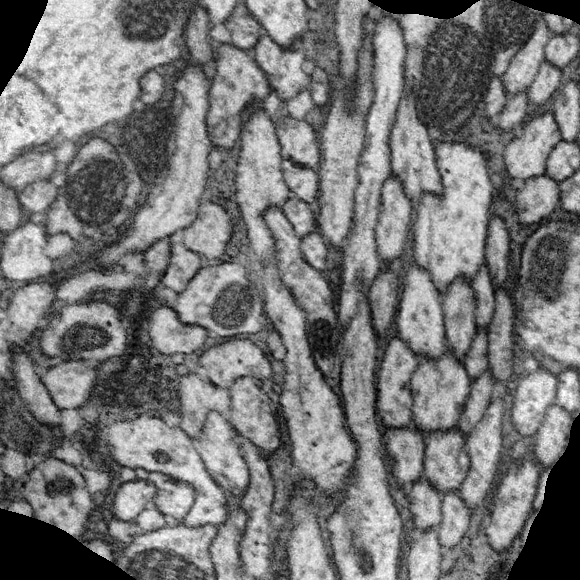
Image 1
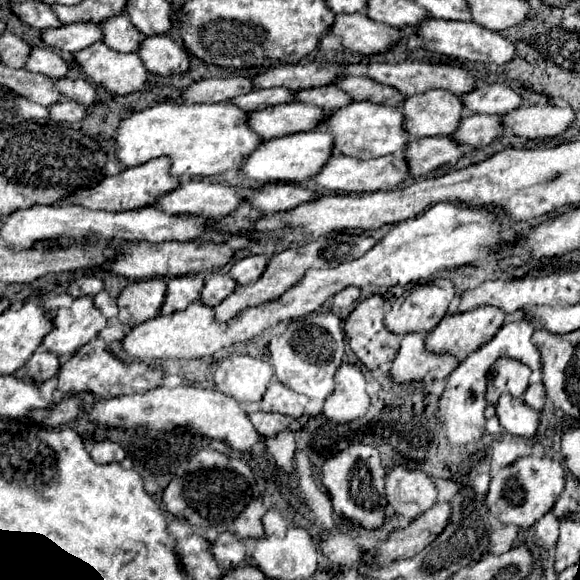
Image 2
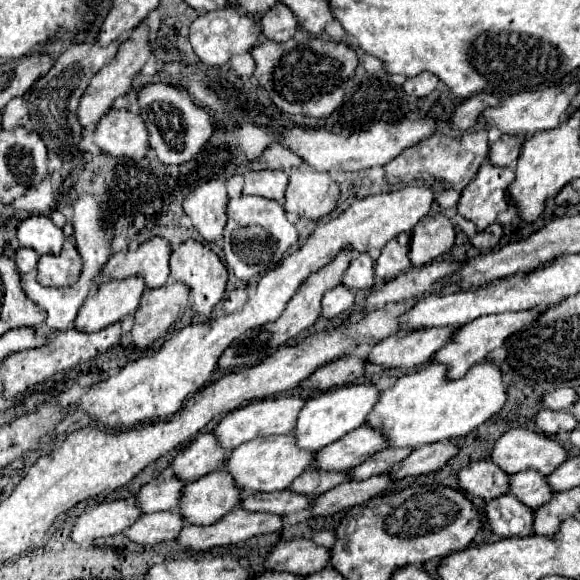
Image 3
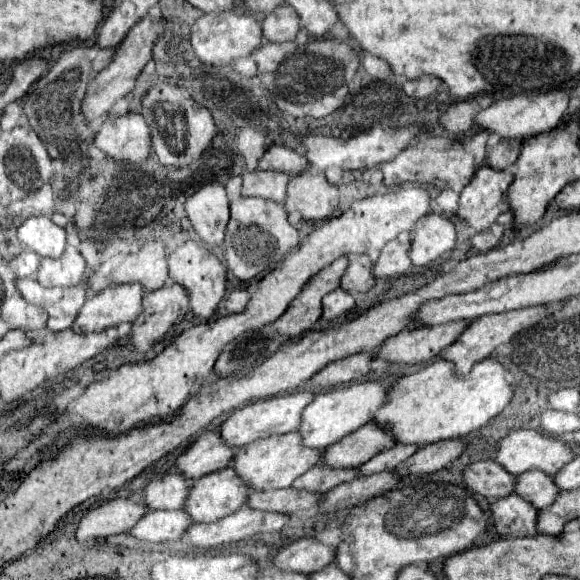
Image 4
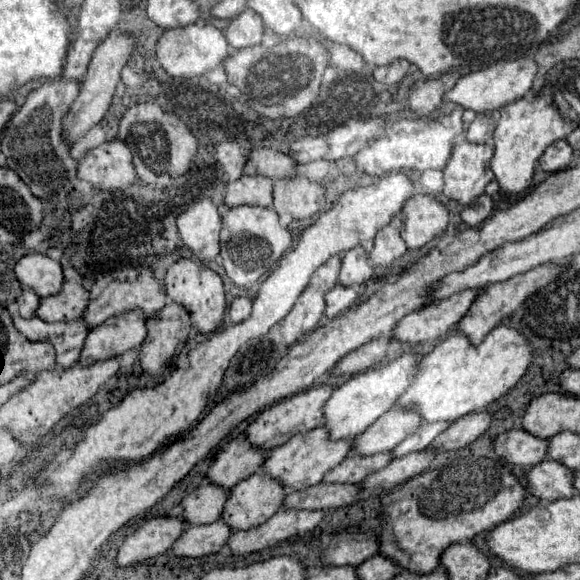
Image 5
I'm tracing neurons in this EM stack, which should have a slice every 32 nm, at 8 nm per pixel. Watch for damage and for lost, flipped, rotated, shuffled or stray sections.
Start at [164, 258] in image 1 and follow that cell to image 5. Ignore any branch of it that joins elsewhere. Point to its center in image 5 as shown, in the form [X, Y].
[272, 164]

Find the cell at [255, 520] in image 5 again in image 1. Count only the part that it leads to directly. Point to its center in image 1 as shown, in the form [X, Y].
[447, 464]

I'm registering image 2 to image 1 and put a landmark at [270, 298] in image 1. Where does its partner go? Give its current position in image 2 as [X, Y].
[300, 309]

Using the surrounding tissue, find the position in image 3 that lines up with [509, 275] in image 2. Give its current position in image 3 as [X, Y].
[84, 366]

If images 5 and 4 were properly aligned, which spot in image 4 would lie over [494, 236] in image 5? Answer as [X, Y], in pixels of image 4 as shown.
[500, 266]

